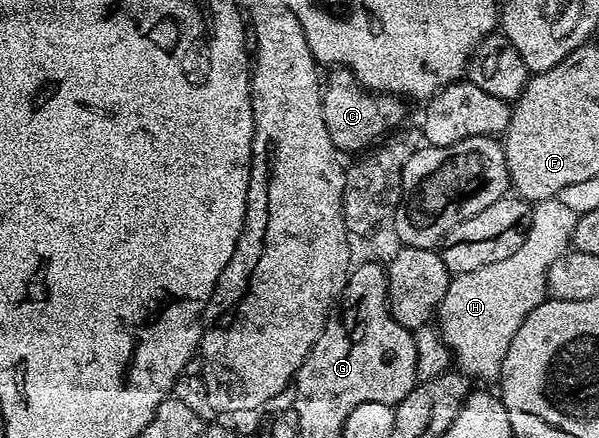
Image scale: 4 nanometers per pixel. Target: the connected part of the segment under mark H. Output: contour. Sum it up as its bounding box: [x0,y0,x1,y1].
[437,197,578,381]

